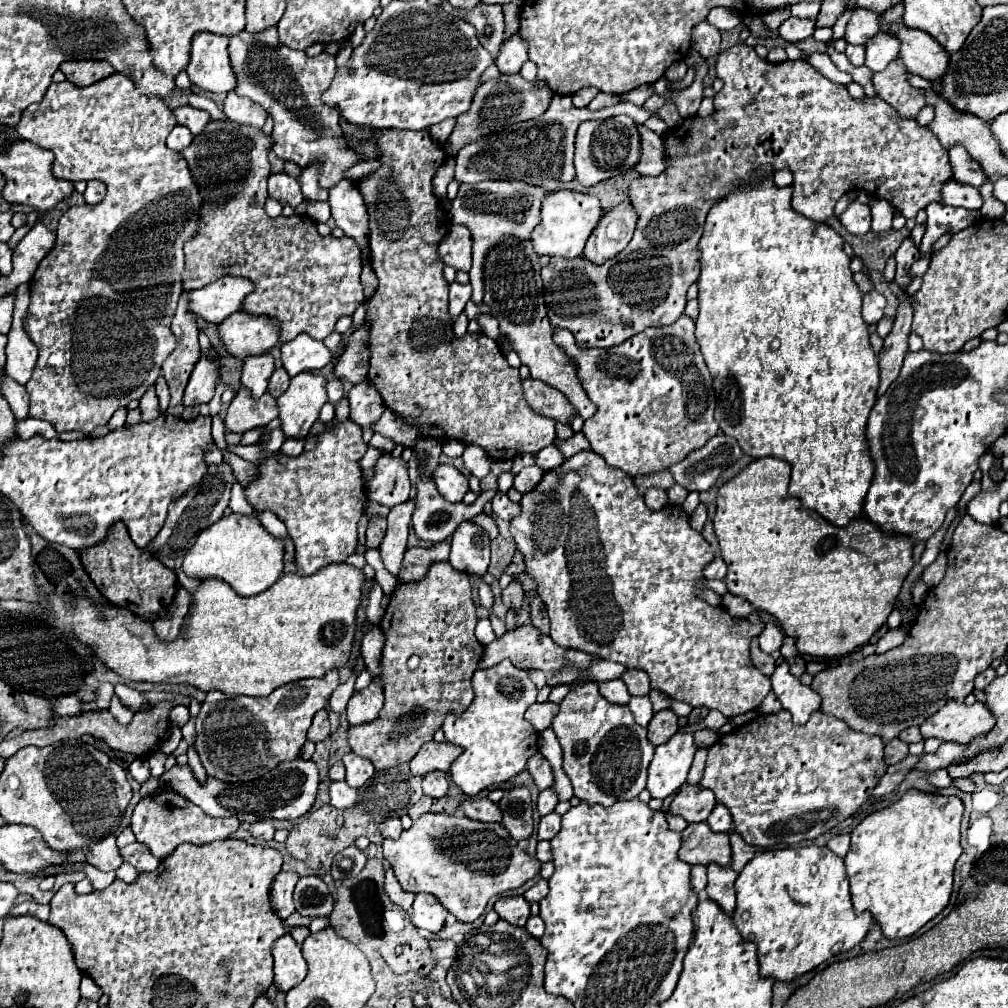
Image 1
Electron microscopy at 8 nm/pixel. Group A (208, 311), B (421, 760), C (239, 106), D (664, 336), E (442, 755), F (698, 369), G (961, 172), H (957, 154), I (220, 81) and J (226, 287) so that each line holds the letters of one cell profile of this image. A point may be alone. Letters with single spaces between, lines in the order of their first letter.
A J
B E
C
D F
G H
I

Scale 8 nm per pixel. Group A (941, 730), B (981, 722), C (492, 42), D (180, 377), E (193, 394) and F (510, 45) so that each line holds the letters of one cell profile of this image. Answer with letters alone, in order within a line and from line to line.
A B
C
D
E
F

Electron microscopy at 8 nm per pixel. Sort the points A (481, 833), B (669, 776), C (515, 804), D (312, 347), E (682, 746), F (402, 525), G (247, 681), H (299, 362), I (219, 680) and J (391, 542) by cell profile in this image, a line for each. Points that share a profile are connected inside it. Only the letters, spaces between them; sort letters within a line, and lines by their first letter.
A
B E
C
D H
F J
G I

